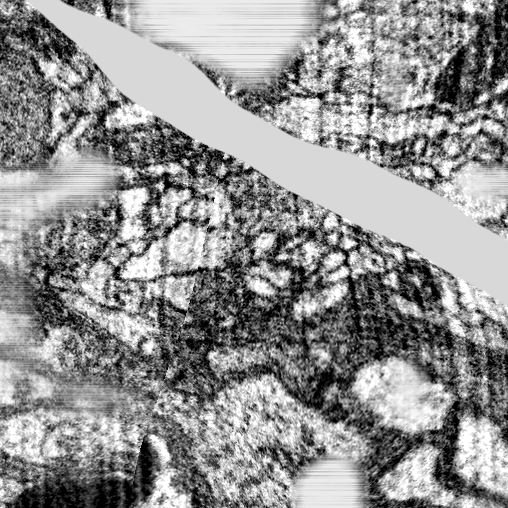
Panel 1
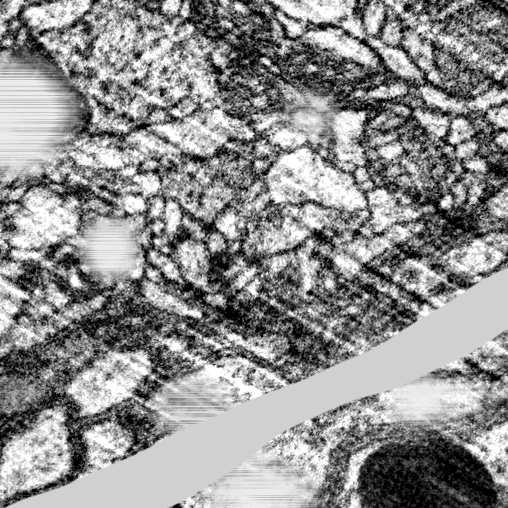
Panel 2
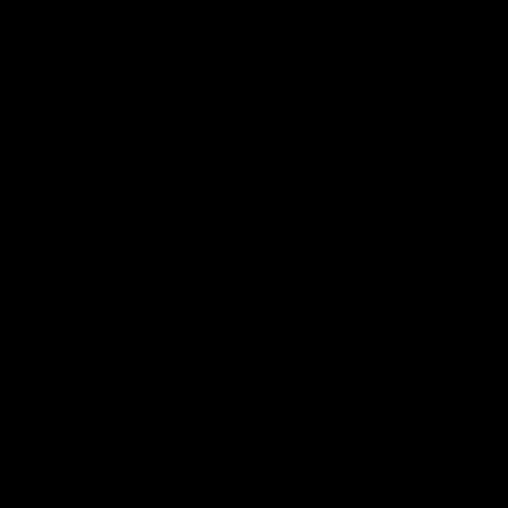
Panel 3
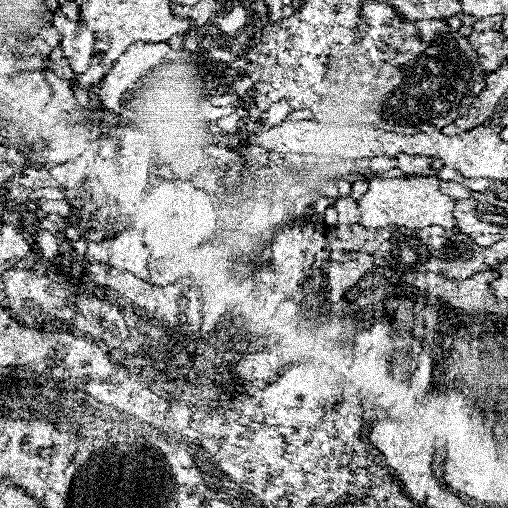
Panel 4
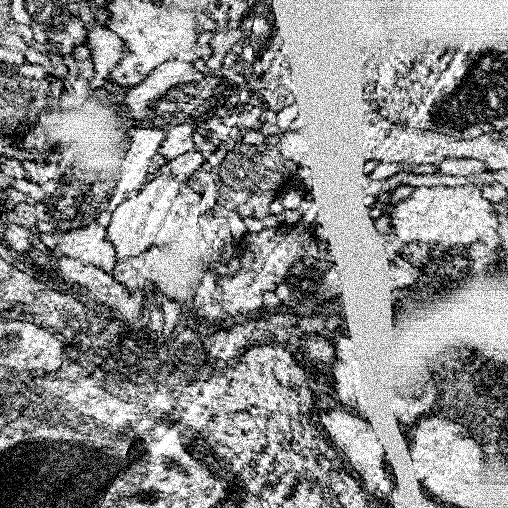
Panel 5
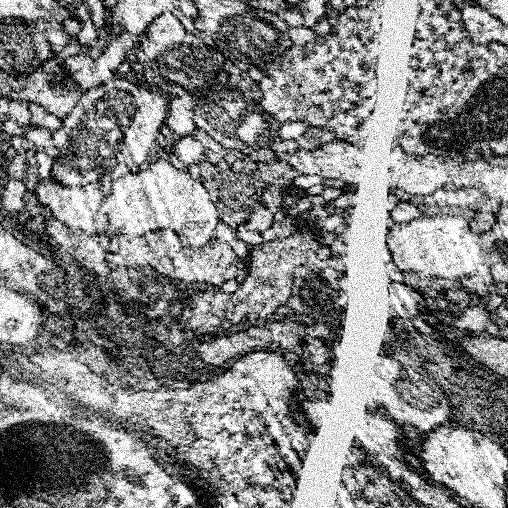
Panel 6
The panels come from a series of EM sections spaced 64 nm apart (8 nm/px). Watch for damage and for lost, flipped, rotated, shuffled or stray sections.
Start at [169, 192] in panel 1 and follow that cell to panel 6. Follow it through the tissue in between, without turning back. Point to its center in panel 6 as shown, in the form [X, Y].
[181, 121]

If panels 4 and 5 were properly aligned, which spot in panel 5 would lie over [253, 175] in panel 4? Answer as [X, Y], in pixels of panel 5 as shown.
[257, 172]

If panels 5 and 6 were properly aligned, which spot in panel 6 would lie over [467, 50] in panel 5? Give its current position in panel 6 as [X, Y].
[472, 69]

